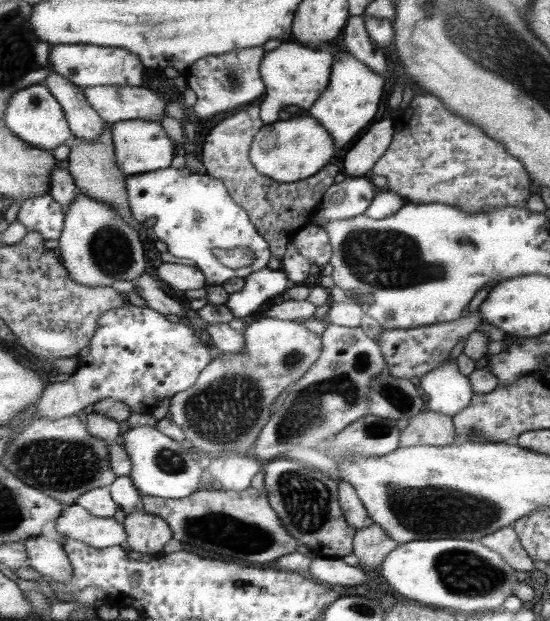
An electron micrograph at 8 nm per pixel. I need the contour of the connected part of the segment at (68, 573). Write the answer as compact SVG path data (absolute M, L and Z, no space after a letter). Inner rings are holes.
M41 535L28 538L26 548L29 565L46 579L70 582L76 574L64 547L59 542Z

